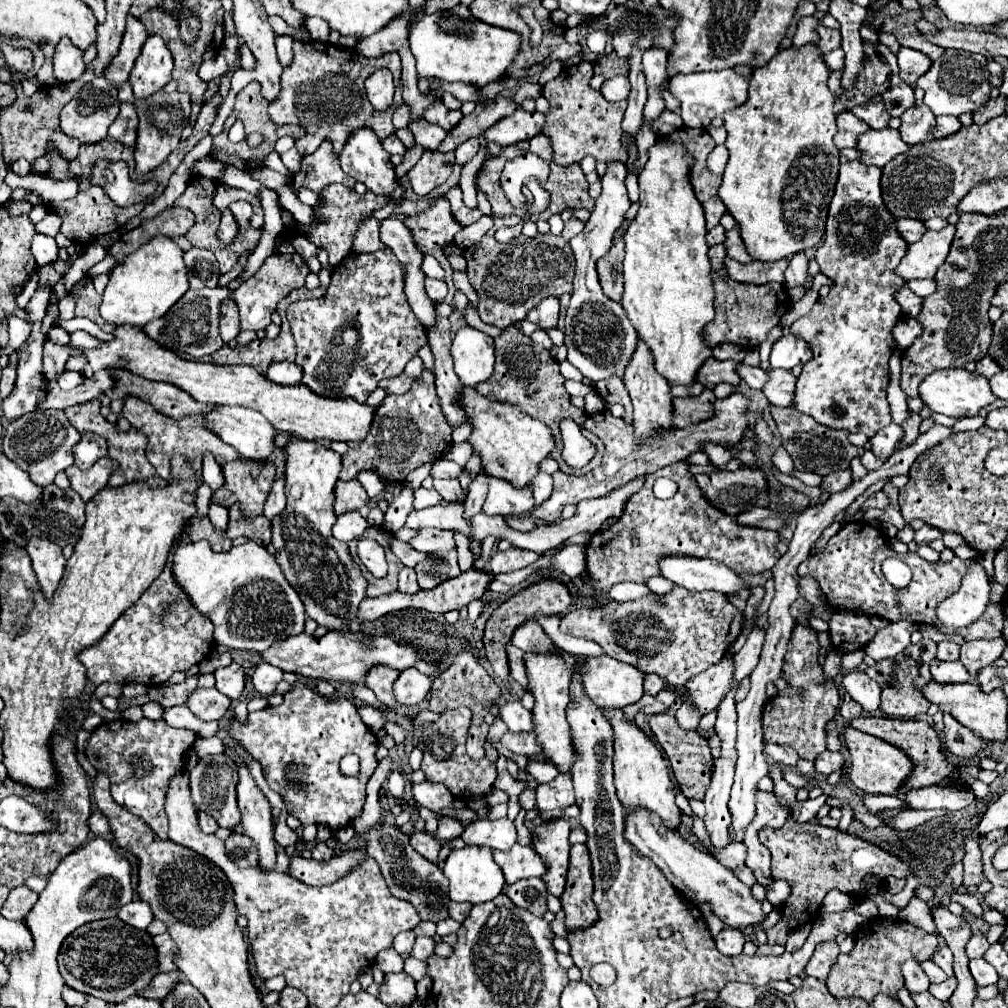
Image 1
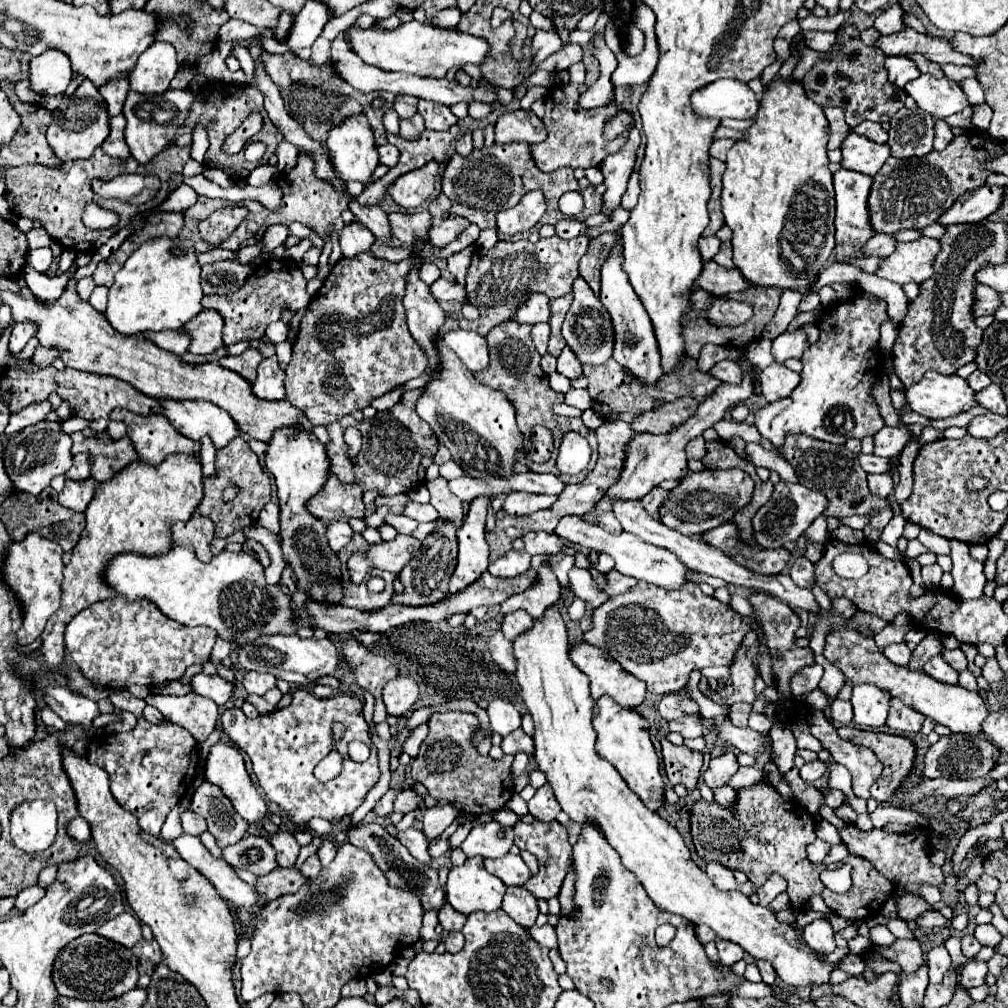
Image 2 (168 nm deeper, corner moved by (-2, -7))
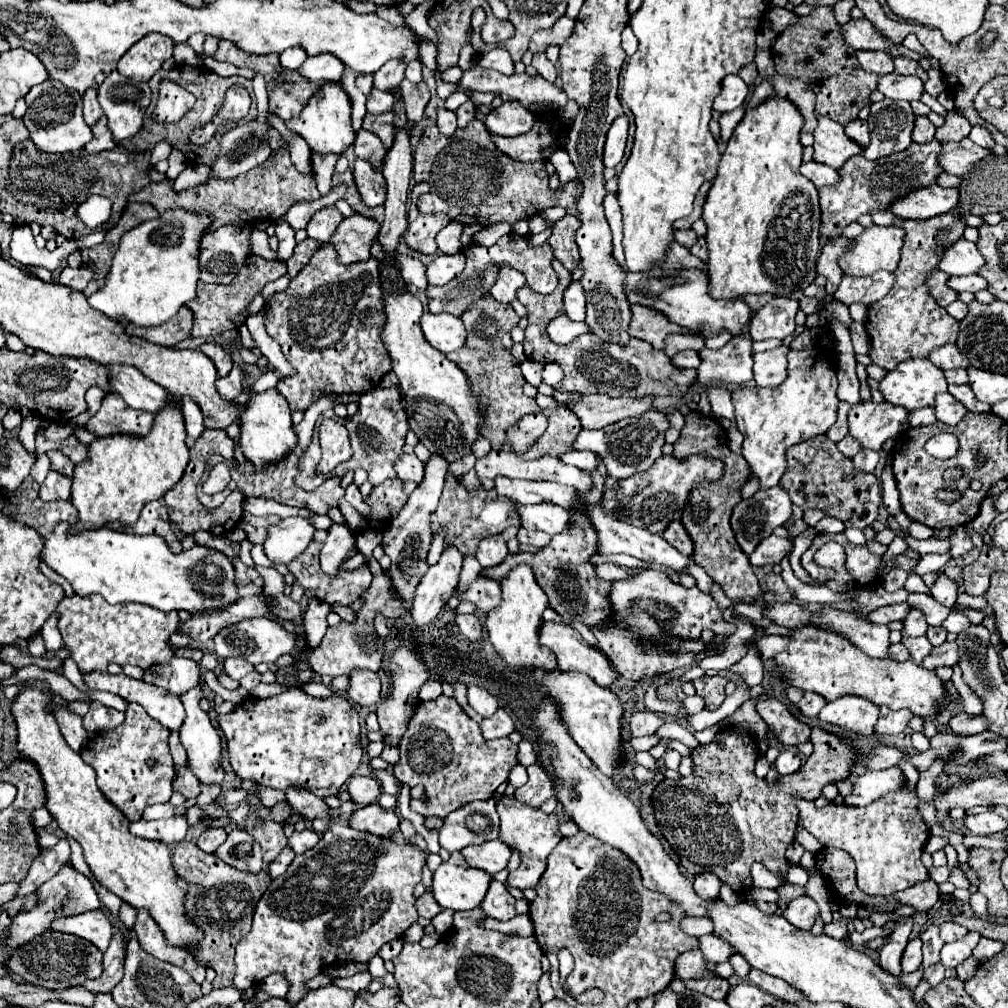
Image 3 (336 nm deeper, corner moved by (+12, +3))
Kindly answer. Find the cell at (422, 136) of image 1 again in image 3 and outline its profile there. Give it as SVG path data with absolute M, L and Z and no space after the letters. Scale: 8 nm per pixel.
M373 89L373 91L371 91L371 97L367 99L367 111L369 111L371 115L381 115L381 113L393 111L393 105L395 105L395 103L397 103L397 97L395 97L393 93Z

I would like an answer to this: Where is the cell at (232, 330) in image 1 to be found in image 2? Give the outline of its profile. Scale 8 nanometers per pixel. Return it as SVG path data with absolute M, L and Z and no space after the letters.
M203 309L195 319L191 319L183 327L183 331L191 337L191 343L187 347L189 353L207 355L223 345L223 339L221 339L223 317L217 311Z

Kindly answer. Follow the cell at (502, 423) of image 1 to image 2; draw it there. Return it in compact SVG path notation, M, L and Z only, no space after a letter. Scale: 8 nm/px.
M441 335L435 339L439 353L439 373L427 381L417 401L417 415L429 423L439 445L445 445L451 459L471 477L507 477L513 473L515 453L523 449L523 435L515 423L515 409L501 391L475 381L461 359L451 353Z

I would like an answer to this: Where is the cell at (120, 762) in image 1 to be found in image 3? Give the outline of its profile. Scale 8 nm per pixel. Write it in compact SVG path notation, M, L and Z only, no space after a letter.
M129 703L121 727L111 731L99 731L89 737L81 757L97 773L97 785L101 793L125 813L129 821L139 821L145 807L153 803L167 803L173 793L175 765L169 753L169 729L159 721L153 721L137 703Z

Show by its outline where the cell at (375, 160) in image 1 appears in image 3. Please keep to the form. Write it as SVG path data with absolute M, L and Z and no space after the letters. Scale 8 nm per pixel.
M335 83L323 85L315 93L315 97L309 101L309 105L305 105L301 115L291 119L287 123L287 127L293 129L295 133L299 133L301 137L305 137L311 151L319 153L319 155L329 155L329 153L341 155L355 141L355 131L351 127L351 101L345 95L343 87L339 87Z

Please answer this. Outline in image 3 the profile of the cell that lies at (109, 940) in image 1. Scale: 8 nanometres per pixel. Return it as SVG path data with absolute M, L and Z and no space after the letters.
M47 931L5 961L5 967L21 975L27 983L35 983L45 989L65 989L81 985L89 979L97 979L103 973L103 953L95 945L89 945L89 941L81 941L81 937Z

